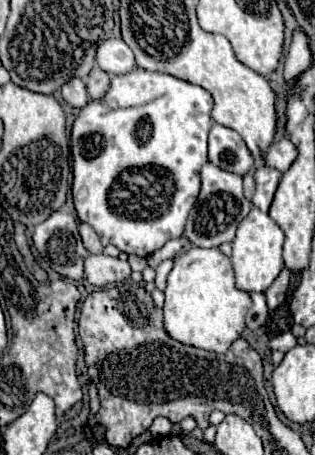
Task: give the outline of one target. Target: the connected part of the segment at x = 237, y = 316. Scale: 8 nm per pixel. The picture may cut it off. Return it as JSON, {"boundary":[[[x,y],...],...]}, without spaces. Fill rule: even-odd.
{"boundary":[[[190,248],[188,252],[176,256],[164,294],[164,330],[170,334],[170,338],[182,344],[224,354],[246,328],[244,316],[252,304],[250,294],[240,292],[234,286],[230,258],[218,248]]]}

